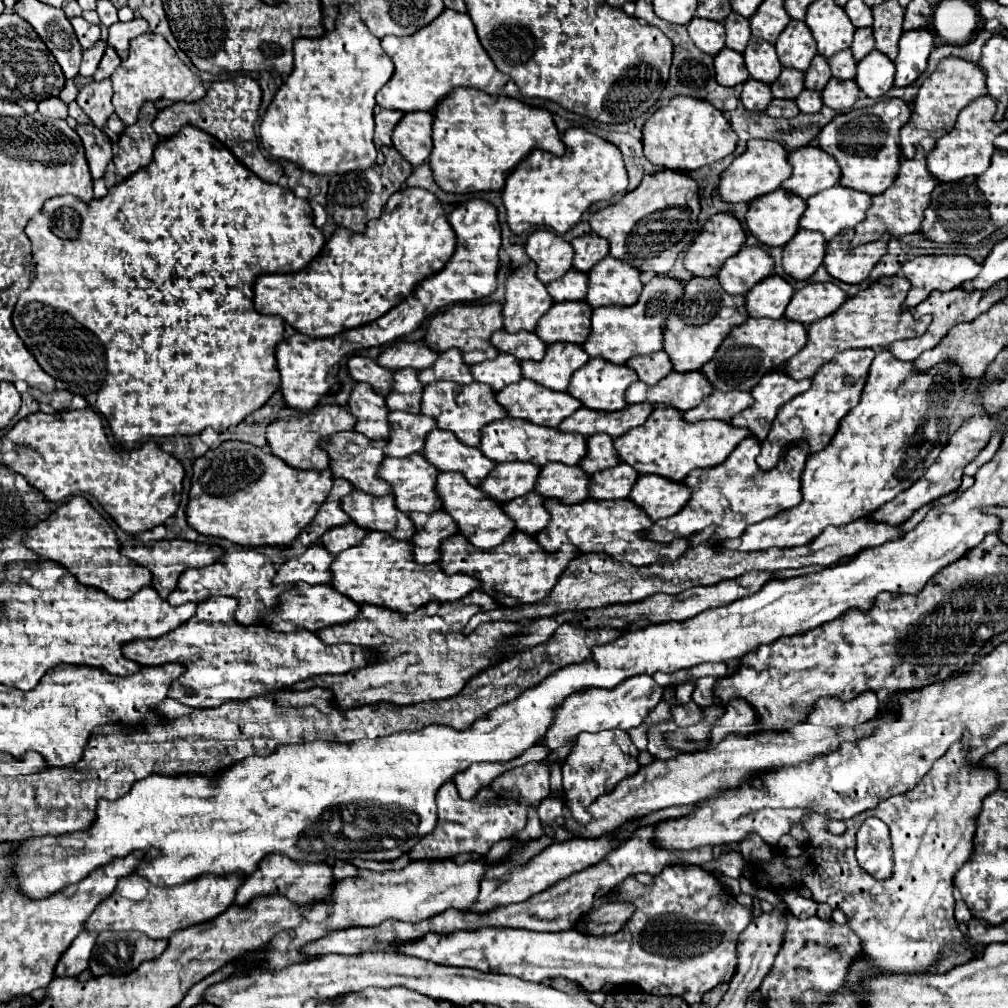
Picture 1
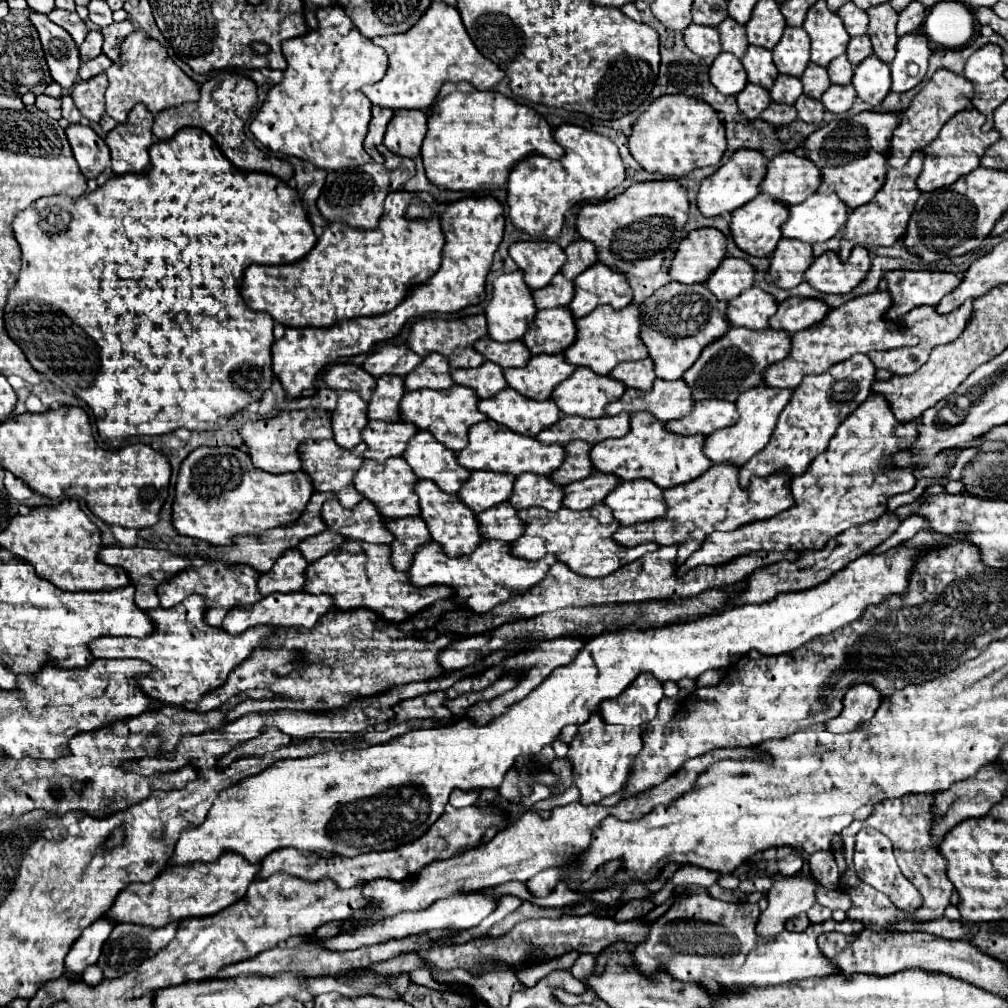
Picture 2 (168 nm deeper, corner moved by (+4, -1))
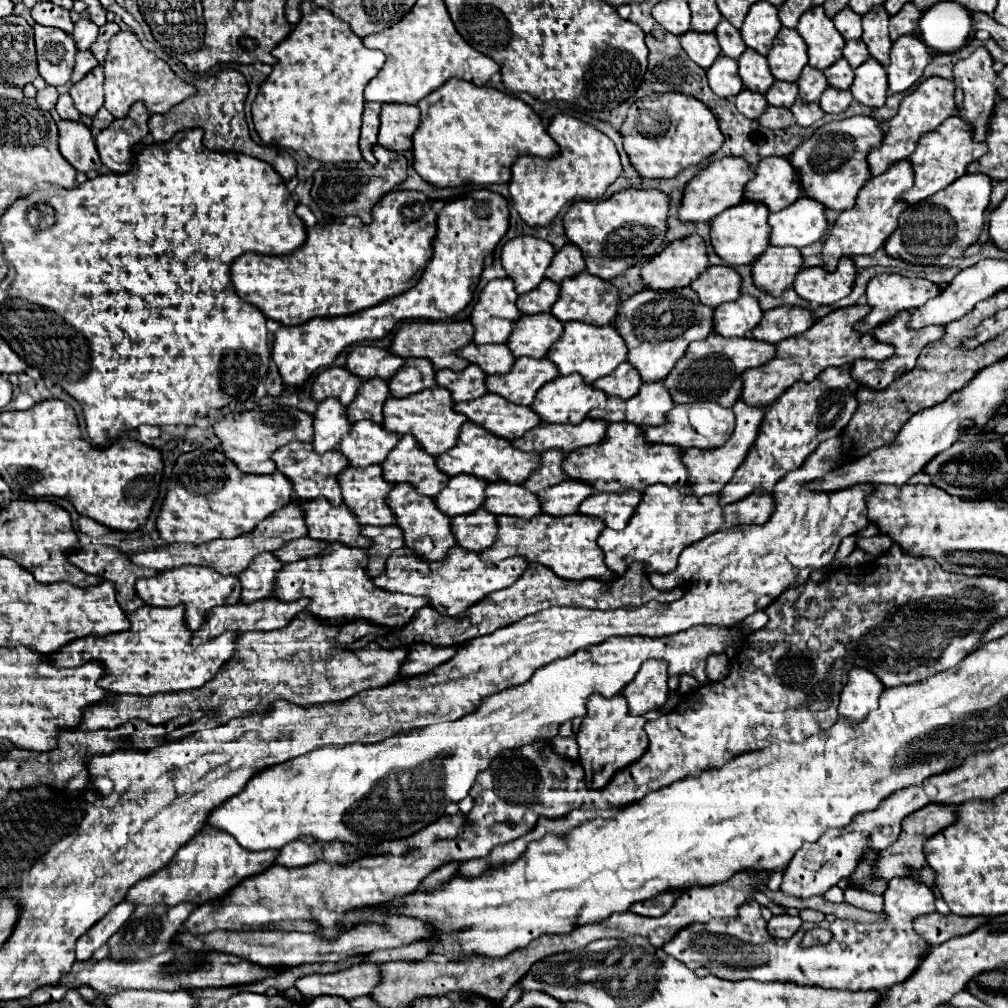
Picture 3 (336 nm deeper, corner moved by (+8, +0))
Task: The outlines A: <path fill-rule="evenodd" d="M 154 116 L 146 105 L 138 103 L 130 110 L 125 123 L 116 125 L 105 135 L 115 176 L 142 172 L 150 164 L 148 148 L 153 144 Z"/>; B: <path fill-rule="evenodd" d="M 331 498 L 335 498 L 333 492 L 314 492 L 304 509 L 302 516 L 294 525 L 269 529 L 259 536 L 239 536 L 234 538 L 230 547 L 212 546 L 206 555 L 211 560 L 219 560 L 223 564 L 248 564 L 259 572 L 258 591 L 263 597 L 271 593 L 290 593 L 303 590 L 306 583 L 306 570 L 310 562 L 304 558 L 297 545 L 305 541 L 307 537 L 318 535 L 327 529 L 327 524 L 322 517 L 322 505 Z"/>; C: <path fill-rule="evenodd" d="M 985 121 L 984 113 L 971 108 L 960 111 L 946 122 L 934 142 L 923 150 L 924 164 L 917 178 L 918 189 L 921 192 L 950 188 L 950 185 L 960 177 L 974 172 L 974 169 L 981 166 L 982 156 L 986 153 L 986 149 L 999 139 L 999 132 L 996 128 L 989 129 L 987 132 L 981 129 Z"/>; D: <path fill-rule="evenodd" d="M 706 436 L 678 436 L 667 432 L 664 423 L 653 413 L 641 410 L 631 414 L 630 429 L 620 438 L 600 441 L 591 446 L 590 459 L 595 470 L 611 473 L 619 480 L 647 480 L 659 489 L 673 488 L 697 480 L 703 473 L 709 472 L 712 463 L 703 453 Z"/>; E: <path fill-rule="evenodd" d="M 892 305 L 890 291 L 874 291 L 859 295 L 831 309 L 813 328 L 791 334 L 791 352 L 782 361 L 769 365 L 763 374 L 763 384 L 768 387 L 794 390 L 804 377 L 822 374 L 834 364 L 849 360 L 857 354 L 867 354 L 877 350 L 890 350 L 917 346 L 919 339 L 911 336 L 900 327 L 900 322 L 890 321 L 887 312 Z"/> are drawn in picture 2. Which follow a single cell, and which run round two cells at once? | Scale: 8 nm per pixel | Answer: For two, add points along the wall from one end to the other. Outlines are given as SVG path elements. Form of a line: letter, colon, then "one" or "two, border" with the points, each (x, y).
A: one
B: two, border (296, 548), (287, 549), (271, 565), (268, 571), (261, 574)
C: one
D: one
E: one

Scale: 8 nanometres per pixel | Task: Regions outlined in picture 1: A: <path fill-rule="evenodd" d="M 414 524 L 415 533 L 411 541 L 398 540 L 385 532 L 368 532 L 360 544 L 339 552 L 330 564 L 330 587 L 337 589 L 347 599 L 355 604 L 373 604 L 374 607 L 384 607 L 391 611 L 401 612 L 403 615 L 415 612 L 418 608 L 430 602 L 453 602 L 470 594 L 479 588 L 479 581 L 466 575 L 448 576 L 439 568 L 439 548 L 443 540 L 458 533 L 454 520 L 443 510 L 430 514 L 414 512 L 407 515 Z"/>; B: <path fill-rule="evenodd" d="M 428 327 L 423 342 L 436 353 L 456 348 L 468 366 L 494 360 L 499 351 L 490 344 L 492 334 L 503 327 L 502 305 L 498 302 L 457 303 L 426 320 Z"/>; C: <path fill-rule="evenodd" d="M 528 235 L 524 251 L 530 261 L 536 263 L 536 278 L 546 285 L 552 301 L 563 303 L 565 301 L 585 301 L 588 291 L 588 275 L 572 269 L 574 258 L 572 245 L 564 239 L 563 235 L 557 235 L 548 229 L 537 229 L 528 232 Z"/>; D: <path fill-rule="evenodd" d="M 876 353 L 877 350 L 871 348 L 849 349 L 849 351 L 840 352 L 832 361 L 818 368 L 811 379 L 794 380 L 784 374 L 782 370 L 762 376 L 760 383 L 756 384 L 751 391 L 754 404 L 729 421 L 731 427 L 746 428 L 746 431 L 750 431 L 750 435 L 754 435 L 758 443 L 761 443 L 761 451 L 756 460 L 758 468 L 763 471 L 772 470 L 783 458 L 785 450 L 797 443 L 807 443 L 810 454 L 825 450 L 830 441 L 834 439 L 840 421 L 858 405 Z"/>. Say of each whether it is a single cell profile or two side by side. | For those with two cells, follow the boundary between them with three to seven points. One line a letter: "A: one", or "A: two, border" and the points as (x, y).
A: two, border (411, 541), (413, 558), (418, 563), (436, 563)
B: one
C: two, border (571, 269), (568, 269), (557, 279), (544, 284)
D: two, border (811, 379), (810, 385), (804, 391), (788, 400), (779, 408), (761, 443)

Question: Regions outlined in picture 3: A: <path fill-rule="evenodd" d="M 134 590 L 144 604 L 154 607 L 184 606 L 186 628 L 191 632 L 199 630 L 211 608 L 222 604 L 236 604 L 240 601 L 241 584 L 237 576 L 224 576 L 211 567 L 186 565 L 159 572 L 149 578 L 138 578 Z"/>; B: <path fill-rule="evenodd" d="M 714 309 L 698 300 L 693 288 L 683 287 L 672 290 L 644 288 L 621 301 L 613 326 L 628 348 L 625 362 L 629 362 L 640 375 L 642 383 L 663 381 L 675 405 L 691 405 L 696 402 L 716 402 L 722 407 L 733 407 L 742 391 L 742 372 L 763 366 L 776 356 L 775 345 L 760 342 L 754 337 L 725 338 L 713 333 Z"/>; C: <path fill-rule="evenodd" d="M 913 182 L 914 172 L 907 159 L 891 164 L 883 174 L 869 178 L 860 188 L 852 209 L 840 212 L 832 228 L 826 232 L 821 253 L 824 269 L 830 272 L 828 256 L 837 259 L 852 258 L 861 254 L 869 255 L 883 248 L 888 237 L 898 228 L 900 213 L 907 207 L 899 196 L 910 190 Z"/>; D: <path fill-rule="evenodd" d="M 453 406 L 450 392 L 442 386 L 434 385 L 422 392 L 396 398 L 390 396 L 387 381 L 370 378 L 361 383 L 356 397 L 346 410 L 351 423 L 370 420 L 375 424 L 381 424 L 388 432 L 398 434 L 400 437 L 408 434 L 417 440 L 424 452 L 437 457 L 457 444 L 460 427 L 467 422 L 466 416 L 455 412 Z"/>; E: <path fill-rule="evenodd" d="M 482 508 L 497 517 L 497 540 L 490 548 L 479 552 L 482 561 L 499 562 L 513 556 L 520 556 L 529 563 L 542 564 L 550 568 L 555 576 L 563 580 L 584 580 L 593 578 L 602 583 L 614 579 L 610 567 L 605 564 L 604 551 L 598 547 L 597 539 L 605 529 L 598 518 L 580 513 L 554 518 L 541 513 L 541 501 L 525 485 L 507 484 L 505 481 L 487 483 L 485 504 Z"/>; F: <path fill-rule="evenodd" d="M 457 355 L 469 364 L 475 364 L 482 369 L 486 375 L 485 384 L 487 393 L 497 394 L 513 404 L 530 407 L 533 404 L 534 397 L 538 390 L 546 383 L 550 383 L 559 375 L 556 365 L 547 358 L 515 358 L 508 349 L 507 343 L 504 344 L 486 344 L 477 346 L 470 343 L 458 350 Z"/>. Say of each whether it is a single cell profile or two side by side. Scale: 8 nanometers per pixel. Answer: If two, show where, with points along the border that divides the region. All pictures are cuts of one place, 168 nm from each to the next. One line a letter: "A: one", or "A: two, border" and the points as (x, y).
A: one
B: two, border (712, 333), (704, 339), (692, 342), (673, 365), (673, 368), (664, 380)
C: one
D: two, border (389, 395), (382, 406), (382, 424)
E: two, border (541, 513), (537, 513), (528, 519), (504, 514), (497, 517)
F: two, border (515, 358), (511, 368), (505, 373), (486, 375)

